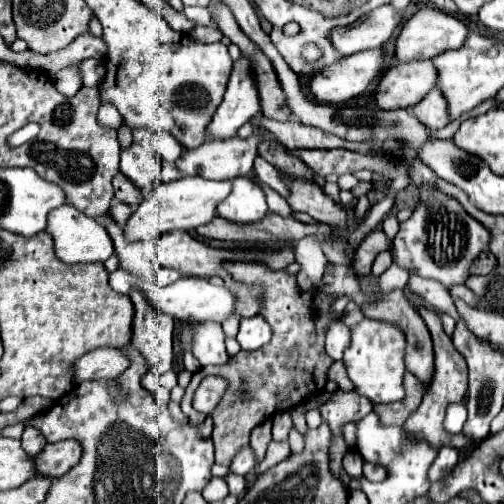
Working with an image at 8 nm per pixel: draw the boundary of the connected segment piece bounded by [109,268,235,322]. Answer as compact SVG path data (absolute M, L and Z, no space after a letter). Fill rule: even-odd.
M115 270L109 278L109 284L115 292L123 292L127 294L129 290L139 290L143 292L143 296L147 296L147 302L157 310L157 312L165 312L177 320L183 320L183 322L195 322L195 320L217 320L217 322L223 322L227 316L233 316L233 306L235 306L235 298L233 294L221 286L213 286L209 284L209 280L205 278L195 278L195 276L183 276L179 278L175 284L171 286L157 286L157 284L151 284L147 280L141 280L137 276L133 276L131 272L121 272Z

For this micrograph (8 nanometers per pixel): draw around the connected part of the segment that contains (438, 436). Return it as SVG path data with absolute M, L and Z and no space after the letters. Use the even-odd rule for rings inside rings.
M419 308L419 314L425 320L425 324L427 324L431 336L433 336L435 376L433 376L433 382L431 382L427 396L423 396L421 406L417 408L417 412L413 412L409 416L409 420L403 424L403 428L407 428L407 432L415 432L415 436L423 436L423 440L431 440L431 444L435 444L435 448L441 448L441 446L463 448L463 446L471 444L471 440L463 434L449 434L443 428L443 420L445 420L445 410L447 410L449 404L461 404L465 400L465 394L467 394L467 364L465 364L463 356L459 356L459 352L455 350L451 338L443 332L439 314L435 310L429 310L429 308Z

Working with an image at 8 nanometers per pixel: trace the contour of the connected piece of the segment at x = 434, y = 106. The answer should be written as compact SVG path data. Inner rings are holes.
M437 88L427 92L427 96L419 104L415 104L411 112L419 118L419 122L425 128L431 128L431 130L439 130L447 124L447 104Z

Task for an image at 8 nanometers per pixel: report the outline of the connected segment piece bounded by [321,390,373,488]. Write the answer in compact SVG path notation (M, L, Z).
M337 390L335 396L321 408L321 416L331 428L331 446L329 446L331 474L335 478L343 480L345 488L349 488L351 478L345 476L345 470L341 466L341 460L347 452L347 444L343 440L343 428L349 422L359 422L371 410L373 410L371 400L367 400L365 396L359 396L355 392L343 392L343 390Z

